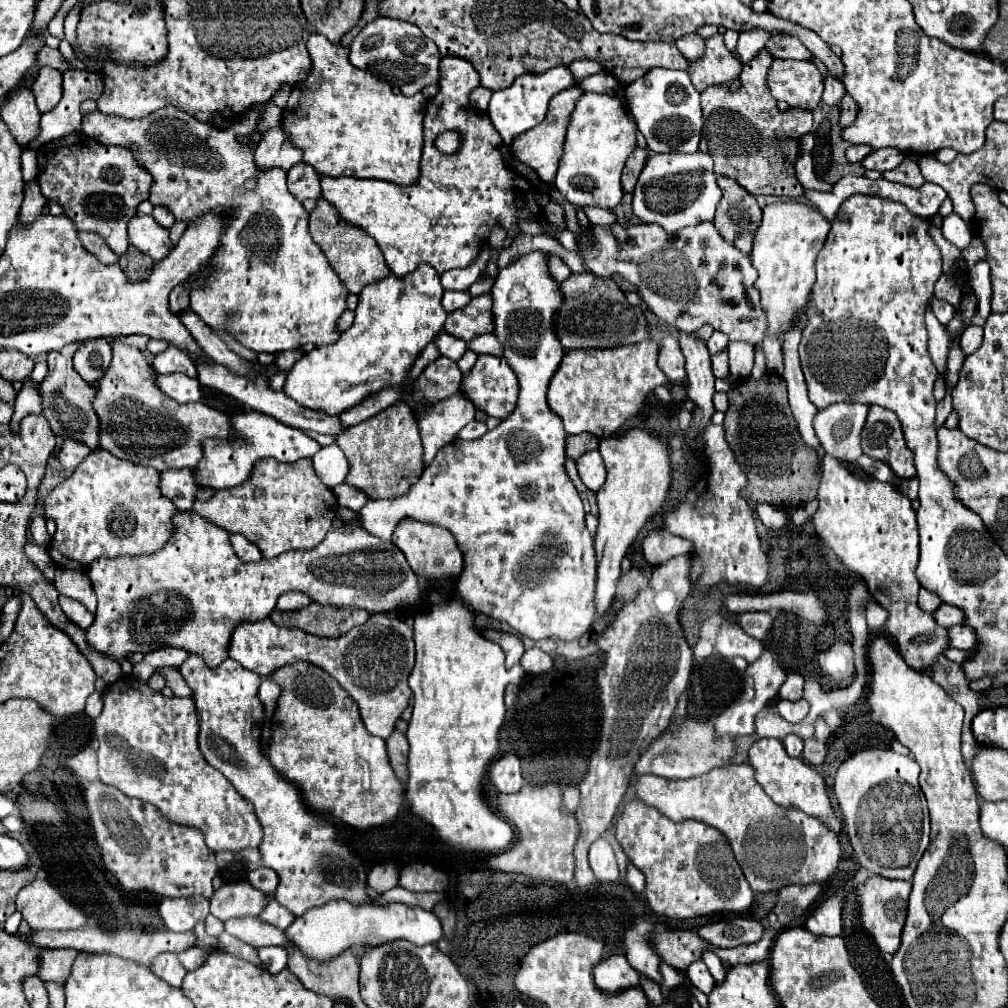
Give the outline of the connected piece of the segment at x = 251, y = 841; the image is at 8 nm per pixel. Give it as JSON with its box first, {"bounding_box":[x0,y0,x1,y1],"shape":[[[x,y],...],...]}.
{"bounding_box":[93,676,263,852],"shape":[[[121,676],[113,682],[103,694],[103,710],[93,721],[93,735],[99,740],[97,757],[99,759],[99,778],[105,784],[119,788],[123,794],[135,796],[143,802],[155,804],[169,820],[185,826],[195,826],[205,834],[205,842],[213,852],[221,850],[243,850],[243,848],[257,848],[263,830],[257,822],[253,806],[237,794],[233,784],[207,760],[203,758],[199,744],[199,718],[195,710],[195,702],[177,696],[163,696],[155,692],[145,682],[137,680],[135,676]]]}

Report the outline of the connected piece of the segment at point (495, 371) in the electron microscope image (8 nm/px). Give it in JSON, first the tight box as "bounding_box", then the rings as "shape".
{"bounding_box":[461,354,519,420],"shape":[[[481,354],[473,370],[463,376],[461,390],[475,408],[487,412],[487,416],[505,420],[515,410],[519,382],[505,358]]]}

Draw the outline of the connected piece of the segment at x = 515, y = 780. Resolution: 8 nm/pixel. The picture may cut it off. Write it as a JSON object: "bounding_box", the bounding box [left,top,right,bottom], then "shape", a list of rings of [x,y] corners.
{"bounding_box":[489,752,523,794],"shape":[[[511,752],[497,758],[489,768],[489,778],[499,792],[507,792],[507,794],[509,792],[519,792],[519,788],[523,786],[519,758]]]}

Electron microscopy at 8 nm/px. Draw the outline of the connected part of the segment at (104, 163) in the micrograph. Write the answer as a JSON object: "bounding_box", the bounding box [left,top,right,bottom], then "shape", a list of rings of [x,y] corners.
{"bounding_box":[37,132,153,256],"shape":[[[73,132],[43,144],[37,150],[37,160],[41,194],[63,206],[65,216],[73,220],[77,230],[99,234],[117,256],[127,252],[127,222],[137,214],[139,202],[149,198],[153,184],[151,174],[137,164],[133,152],[121,146],[105,146],[83,132]]]}

